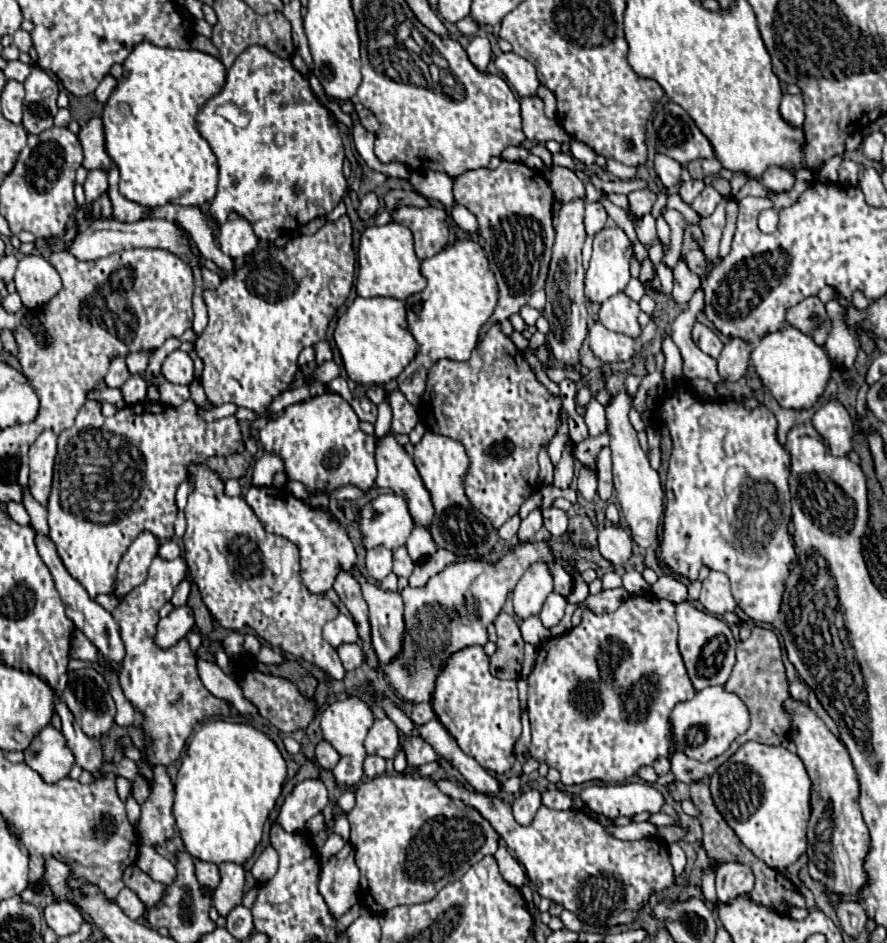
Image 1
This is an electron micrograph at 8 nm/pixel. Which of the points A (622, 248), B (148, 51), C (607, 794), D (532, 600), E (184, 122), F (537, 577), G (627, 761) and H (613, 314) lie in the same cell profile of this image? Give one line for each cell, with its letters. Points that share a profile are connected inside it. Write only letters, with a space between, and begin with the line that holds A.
A
B E
C
D F
G
H

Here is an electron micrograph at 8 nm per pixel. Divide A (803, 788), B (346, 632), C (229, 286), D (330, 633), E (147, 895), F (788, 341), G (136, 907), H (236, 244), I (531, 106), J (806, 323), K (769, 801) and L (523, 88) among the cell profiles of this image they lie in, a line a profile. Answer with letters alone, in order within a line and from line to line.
A K
B D
C
E
F
G
H
I
J
L

